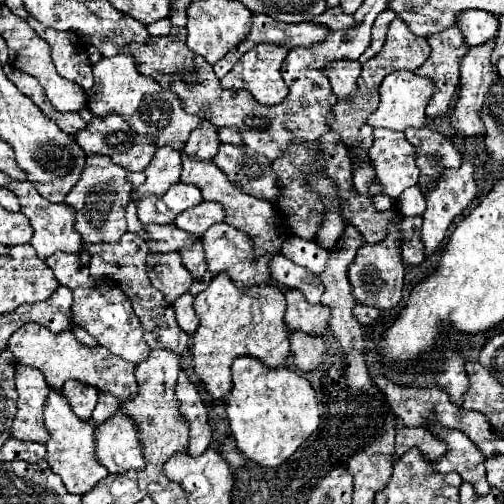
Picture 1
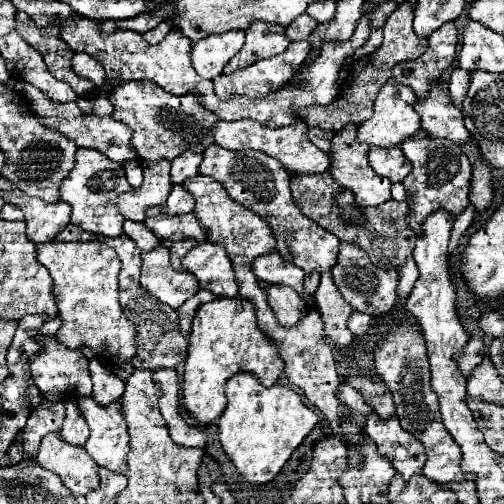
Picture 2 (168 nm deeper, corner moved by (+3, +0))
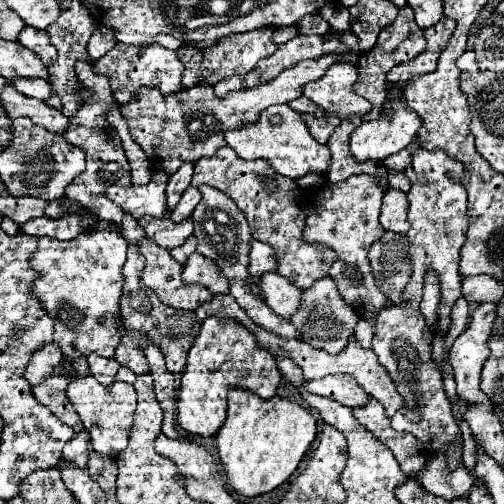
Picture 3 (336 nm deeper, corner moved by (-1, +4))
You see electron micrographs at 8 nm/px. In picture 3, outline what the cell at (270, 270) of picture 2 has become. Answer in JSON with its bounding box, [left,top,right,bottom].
[248,241,276,277]

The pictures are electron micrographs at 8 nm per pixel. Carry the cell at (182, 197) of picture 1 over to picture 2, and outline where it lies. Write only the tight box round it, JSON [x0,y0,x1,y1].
[146,185,194,217]

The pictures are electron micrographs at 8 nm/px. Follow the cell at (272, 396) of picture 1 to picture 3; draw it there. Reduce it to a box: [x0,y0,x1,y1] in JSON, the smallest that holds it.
[216,389,316,497]

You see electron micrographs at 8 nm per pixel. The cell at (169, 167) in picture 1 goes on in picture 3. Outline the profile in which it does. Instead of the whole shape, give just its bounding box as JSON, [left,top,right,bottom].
[106,169,168,219]

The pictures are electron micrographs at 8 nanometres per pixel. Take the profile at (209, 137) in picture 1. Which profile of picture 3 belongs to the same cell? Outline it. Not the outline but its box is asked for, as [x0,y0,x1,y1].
[166,165,194,211]

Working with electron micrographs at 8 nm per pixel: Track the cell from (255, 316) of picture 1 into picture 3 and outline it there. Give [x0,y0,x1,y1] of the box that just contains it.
[178,317,280,435]

